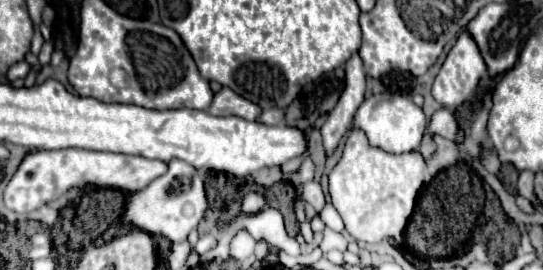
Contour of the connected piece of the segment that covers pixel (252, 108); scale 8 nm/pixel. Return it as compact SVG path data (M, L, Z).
M222 87L222 91L218 91L214 95L214 101L212 101L208 111L212 115L236 115L236 117L242 117L248 121L258 119L258 113L262 113L262 109L256 103L246 101L244 97L236 95L228 87Z

